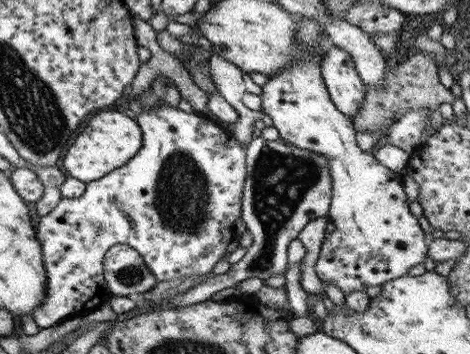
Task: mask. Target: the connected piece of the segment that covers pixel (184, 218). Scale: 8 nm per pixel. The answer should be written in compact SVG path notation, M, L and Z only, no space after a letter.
M165 102L151 107L143 106L142 112L138 115L132 115L137 122L141 131L141 146L122 167L106 173L104 177L89 181L85 184L85 190L80 197L74 199L66 199L64 197L51 209L46 215L39 217L38 225L36 225L36 239L40 244L42 254L42 267L45 271L45 293L44 299L40 305L34 308L31 313L32 319L35 321L39 329L52 327L64 319L70 317L84 316L95 310L99 305L108 301L108 291L106 282L103 277L102 261L105 251L116 244L126 244L134 248L145 263L148 272L150 272L155 280L168 281L170 279L178 279L179 277L188 276L206 276L214 267L214 264L220 257L227 255L234 242L234 221L239 219L241 214L241 195L243 194L243 181L245 180L245 151L242 150L240 144L230 135L229 131L224 130L222 126L218 126L217 122L206 118L201 113L188 112L185 113L178 108L172 108Z

